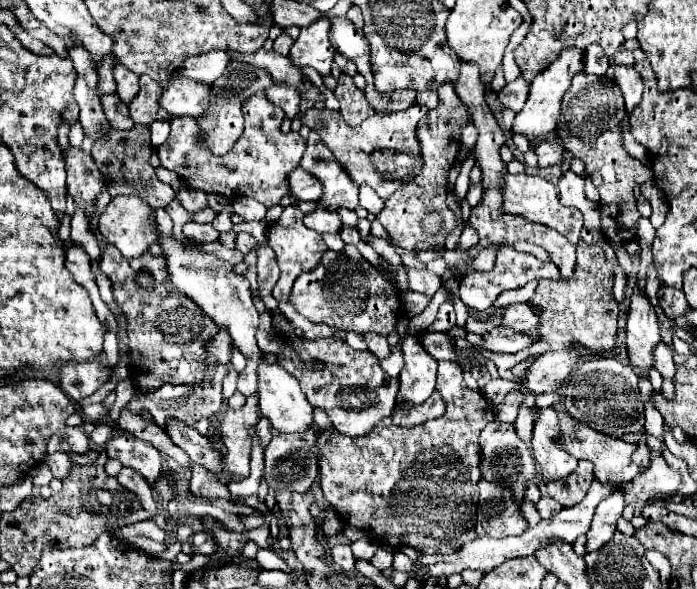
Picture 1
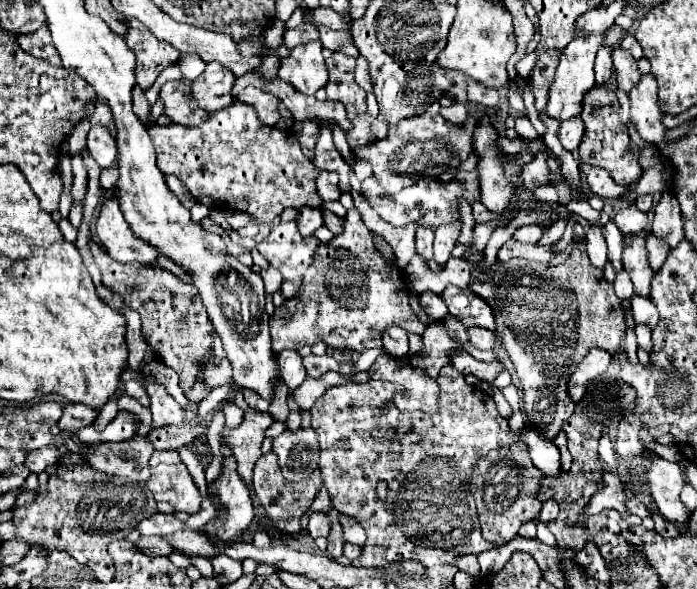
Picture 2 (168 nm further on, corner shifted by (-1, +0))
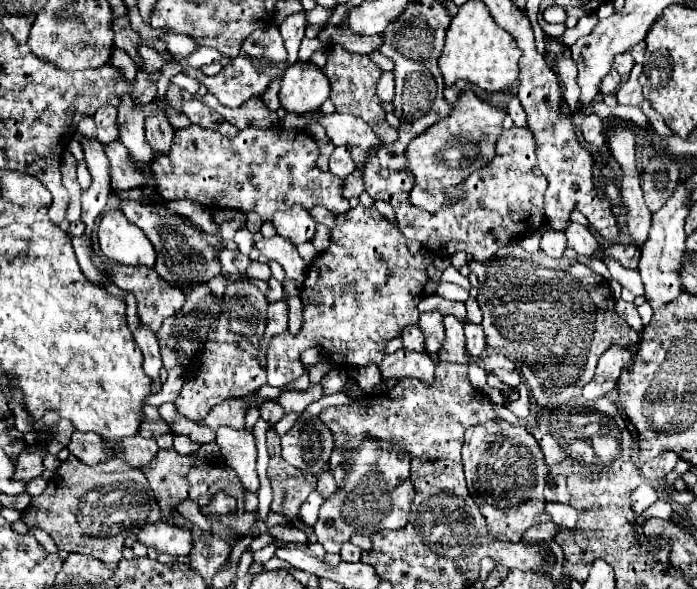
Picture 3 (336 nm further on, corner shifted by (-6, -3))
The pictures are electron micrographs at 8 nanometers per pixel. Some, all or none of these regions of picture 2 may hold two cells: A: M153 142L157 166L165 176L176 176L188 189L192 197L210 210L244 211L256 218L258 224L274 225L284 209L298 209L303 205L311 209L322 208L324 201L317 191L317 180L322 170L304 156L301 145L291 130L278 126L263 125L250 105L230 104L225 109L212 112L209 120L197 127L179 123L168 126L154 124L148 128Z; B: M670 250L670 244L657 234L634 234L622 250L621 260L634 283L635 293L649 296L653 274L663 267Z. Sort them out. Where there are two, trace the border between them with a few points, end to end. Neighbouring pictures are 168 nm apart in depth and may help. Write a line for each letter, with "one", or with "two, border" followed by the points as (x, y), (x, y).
A: one
B: two, border (646, 235), (644, 238), (646, 263), (653, 273)

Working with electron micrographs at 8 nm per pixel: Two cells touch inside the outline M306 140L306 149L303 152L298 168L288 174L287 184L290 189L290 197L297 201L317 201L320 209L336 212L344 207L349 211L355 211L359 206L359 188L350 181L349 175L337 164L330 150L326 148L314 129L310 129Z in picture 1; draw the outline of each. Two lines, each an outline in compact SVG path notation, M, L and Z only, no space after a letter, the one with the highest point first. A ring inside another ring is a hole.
M310 131L298 168L314 175L321 184L322 192L317 201L319 208L336 212L344 207L355 211L359 206L360 187L350 181L346 171L337 164L326 145L322 144L317 131Z
M293 169L288 174L287 184L290 189L290 197L297 201L318 201L322 192L322 186L314 175L303 171L303 169Z

